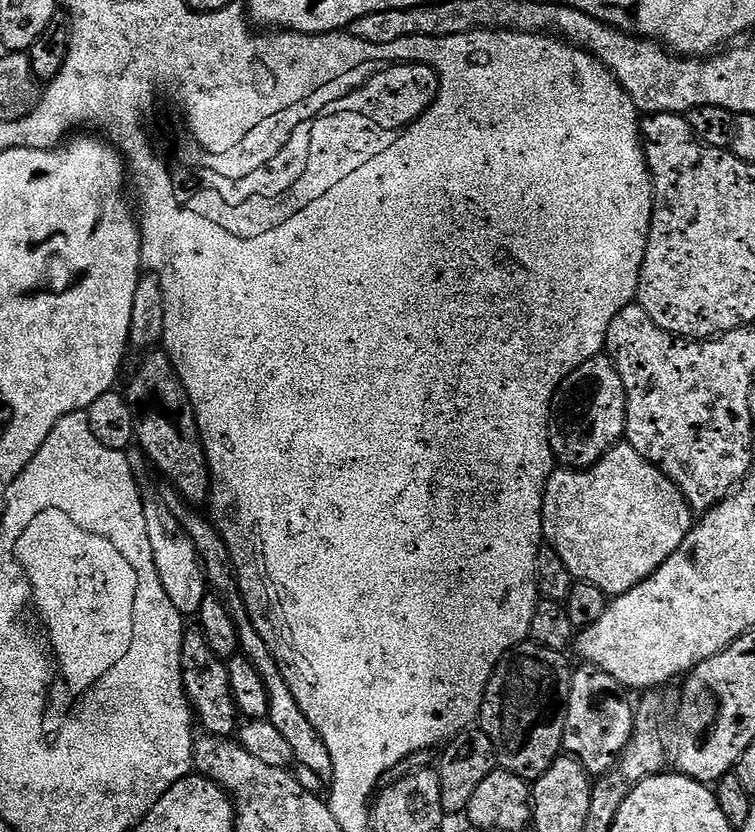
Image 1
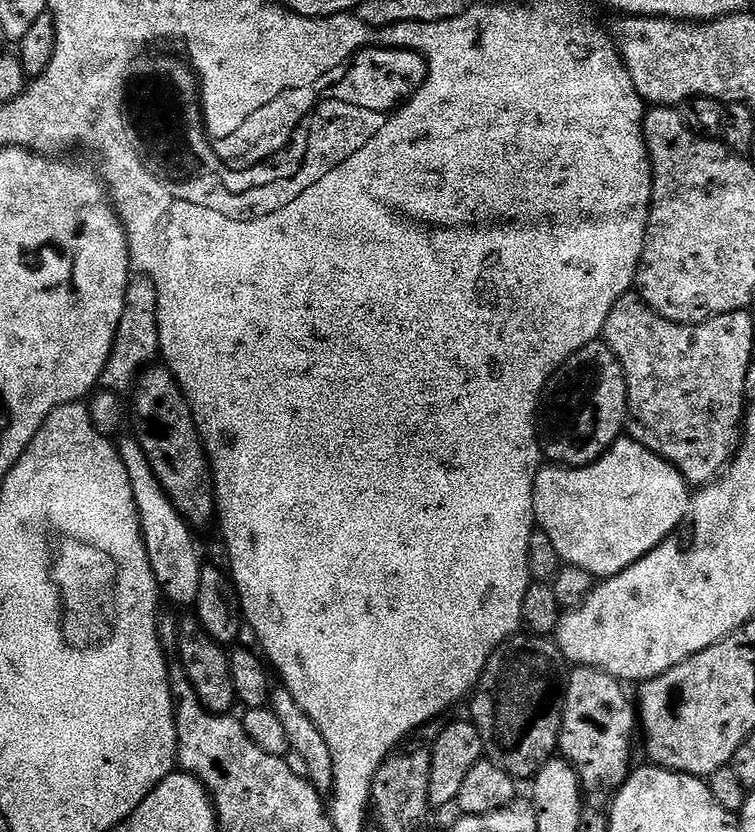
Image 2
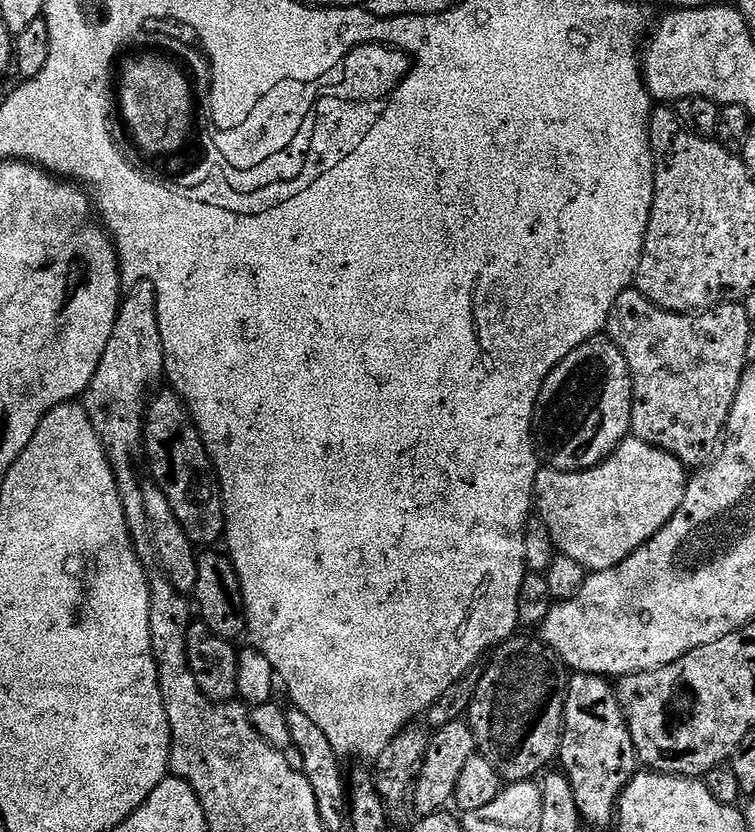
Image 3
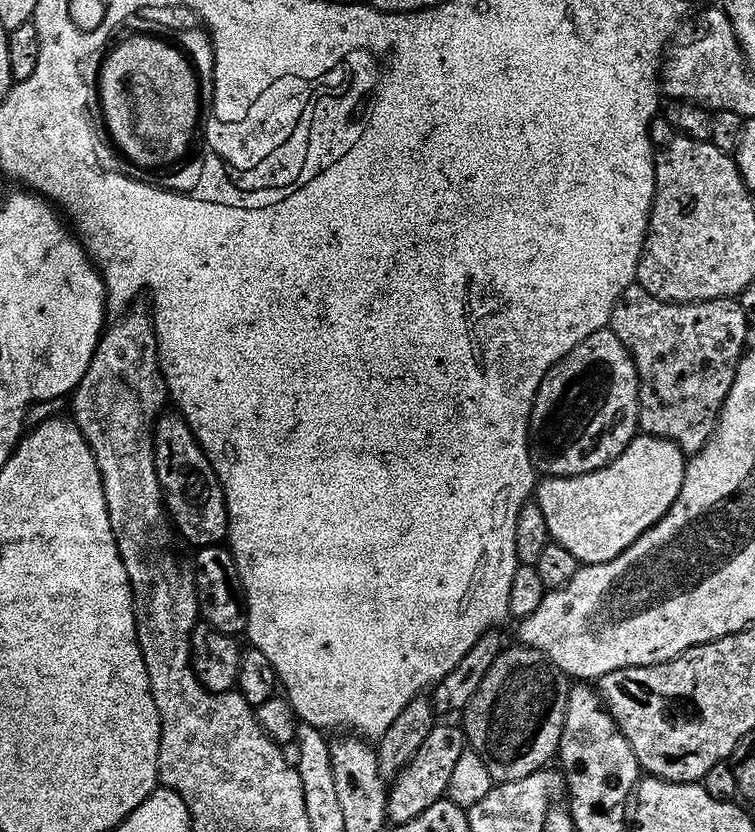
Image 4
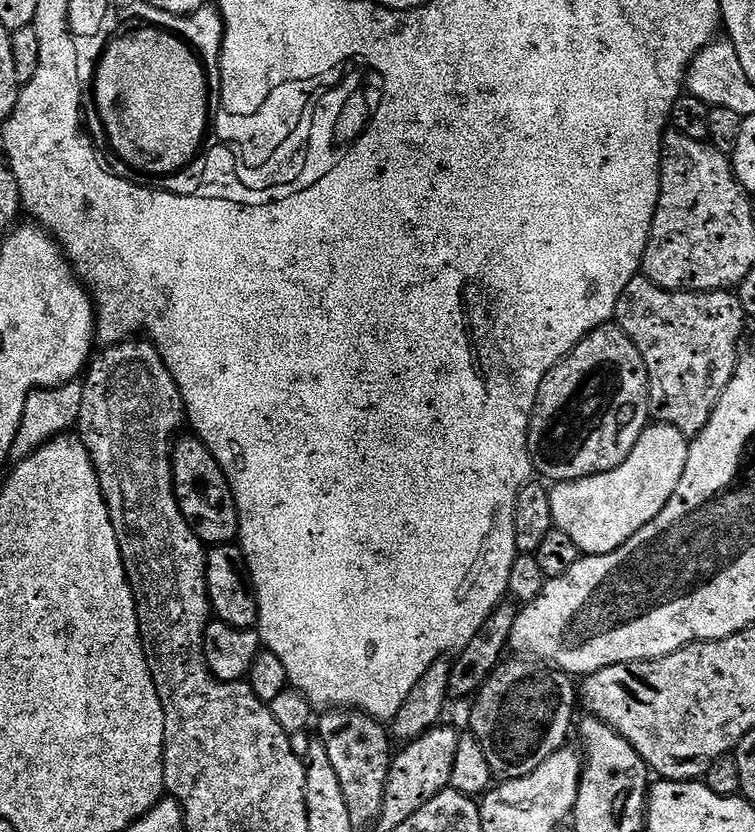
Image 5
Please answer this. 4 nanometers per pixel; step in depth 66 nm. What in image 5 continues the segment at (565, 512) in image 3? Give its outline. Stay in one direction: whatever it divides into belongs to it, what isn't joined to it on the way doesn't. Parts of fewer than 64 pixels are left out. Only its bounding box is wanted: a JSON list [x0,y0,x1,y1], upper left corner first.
[549,423,689,556]

